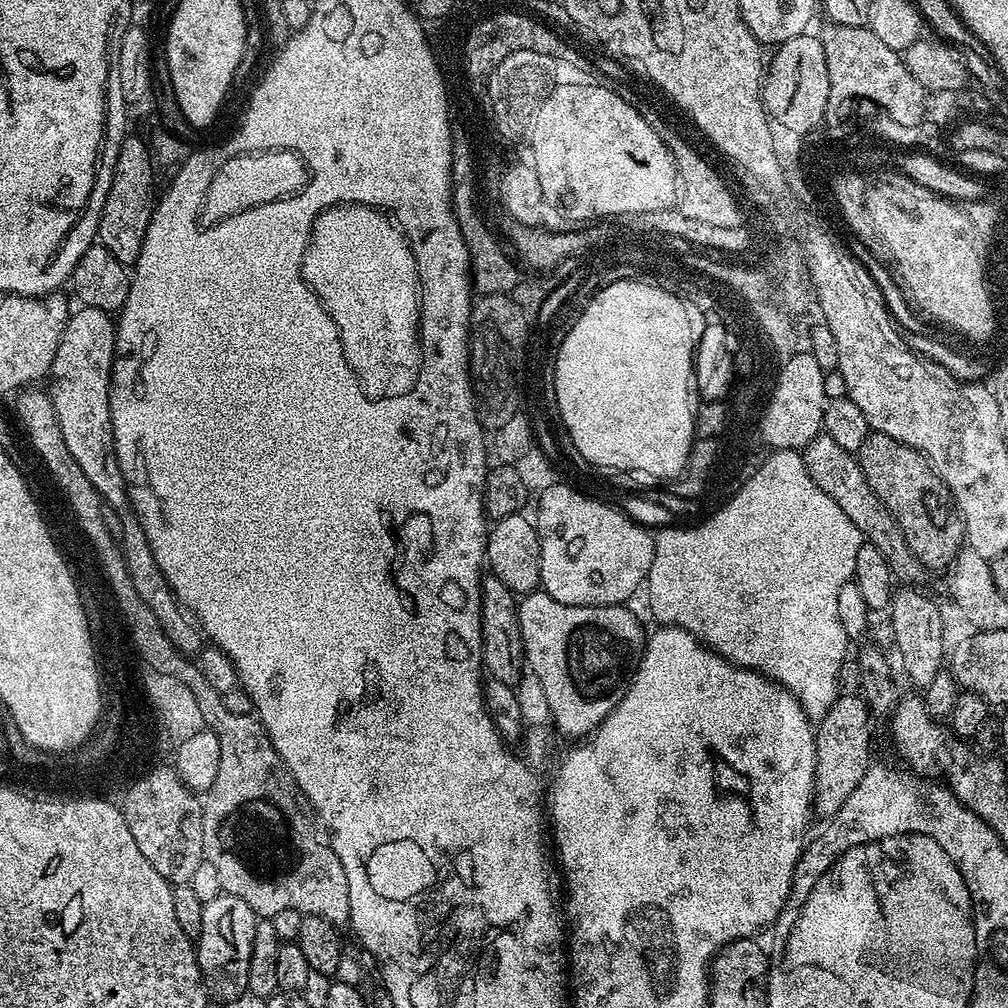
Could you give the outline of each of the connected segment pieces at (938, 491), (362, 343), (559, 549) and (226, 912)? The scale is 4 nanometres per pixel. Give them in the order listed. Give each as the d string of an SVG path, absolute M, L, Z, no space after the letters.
M872 432L862 442L858 453L860 469L874 494L890 510L896 524L904 536L906 546L918 558L918 562L929 573L936 574L949 567L950 561L960 552L965 543L964 522L959 515L950 512L948 487L942 478L932 469L923 454L900 440L890 438L881 432Z
M336 204L316 215L300 272L324 305L328 317L338 326L346 362L350 362L365 396L372 398L374 393L383 392L387 397L392 388L392 378L400 380L404 376L398 367L409 367L409 376L404 384L408 390L415 389L422 347L419 340L412 340L412 328L419 328L420 285L416 279L414 254L404 239L403 231L383 211L369 208L367 204Z
M552 484L552 492L546 488L539 493L540 509L534 515L536 532L540 536L540 582L543 591L549 596L553 596L558 602L563 604L573 604L574 606L586 606L587 608L601 608L603 604L624 604L635 594L641 591L642 585L647 581L648 571L654 558L654 546L656 545L653 533L643 524L637 524L631 517L624 514L619 507L609 506L606 510L601 510L601 500L583 499L581 496L569 494L568 488L555 488Z
M227 894L214 898L214 902L204 905L202 926L198 933L196 961L200 964L205 989L213 997L221 996L224 1000L236 1000L248 992L250 950L254 946L257 919L256 913L250 910L250 906L246 906L246 902L242 902L242 898L234 898Z

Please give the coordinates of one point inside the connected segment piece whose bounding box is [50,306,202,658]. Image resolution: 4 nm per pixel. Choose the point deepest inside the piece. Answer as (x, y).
(79, 395)

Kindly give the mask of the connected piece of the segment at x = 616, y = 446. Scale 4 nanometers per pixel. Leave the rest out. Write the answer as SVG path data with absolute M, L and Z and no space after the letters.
M643 279L615 281L613 284L606 285L582 309L580 317L576 319L576 325L560 341L560 347L556 353L554 379L557 410L566 429L567 439L572 439L572 444L576 447L581 461L589 459L593 462L608 463L618 470L655 468L657 472L666 473L676 472L680 469L680 464L684 464L685 455L690 454L686 442L690 425L682 424L680 420L680 382L688 380L688 334L694 330L694 323L688 317L687 310L689 311L683 299Z

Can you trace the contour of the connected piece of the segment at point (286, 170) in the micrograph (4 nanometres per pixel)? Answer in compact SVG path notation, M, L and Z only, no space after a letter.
M269 150L230 156L220 165L206 190L206 198L200 207L199 223L204 226L219 224L251 208L283 201L296 195L304 187L307 178L308 170L295 152Z

